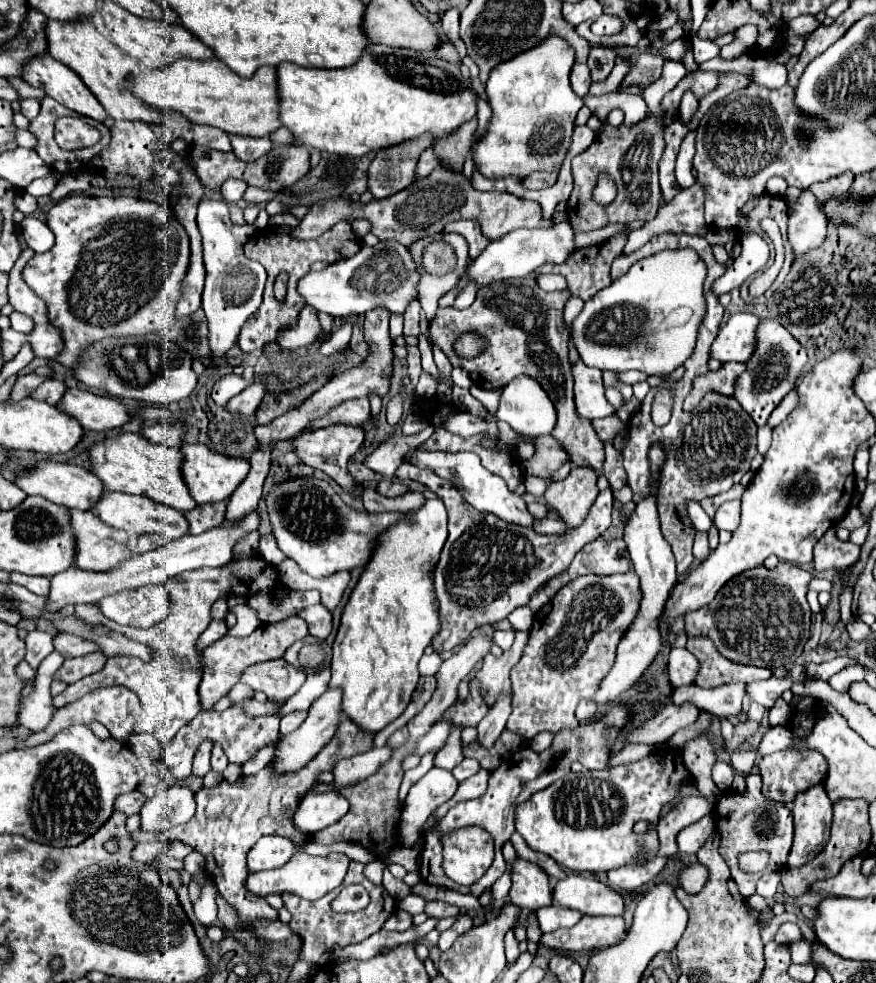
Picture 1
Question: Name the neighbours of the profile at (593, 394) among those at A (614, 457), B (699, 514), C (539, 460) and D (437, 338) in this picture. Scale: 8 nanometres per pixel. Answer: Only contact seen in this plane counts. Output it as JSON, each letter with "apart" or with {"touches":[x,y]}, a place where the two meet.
{"A":"apart","B":"apart","C":"apart","D":{"touches":[573,399]}}

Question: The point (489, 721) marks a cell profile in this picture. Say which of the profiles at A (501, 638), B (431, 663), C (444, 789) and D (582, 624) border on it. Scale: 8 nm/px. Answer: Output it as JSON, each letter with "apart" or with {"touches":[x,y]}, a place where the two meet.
{"A":"apart","B":"apart","C":"apart","D":{"touches":[510,712]}}

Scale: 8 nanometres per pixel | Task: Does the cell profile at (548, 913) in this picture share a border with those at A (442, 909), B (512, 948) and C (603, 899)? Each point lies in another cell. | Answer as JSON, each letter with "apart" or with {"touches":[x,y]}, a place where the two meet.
{"A":"apart","B":"apart","C":{"touches":[568,908]}}

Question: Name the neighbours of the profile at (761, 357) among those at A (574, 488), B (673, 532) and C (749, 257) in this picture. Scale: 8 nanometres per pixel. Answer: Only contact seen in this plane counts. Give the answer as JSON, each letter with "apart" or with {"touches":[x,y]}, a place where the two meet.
{"A":"apart","B":{"touches":[745,411]},"C":"apart"}

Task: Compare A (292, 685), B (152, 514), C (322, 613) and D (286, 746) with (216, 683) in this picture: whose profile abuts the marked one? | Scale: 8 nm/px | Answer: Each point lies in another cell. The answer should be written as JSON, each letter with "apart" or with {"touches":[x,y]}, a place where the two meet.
{"A":{"touches":[257,662]},"B":"apart","C":{"touches":[305,622]},"D":"apart"}

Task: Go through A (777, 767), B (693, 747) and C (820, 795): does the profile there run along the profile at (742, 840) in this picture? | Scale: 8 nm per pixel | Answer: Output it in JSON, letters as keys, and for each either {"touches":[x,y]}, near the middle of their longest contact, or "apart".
{"A":{"touches":[768,796]},"B":{"touches":[718,798]},"C":{"touches":[792,838]}}

